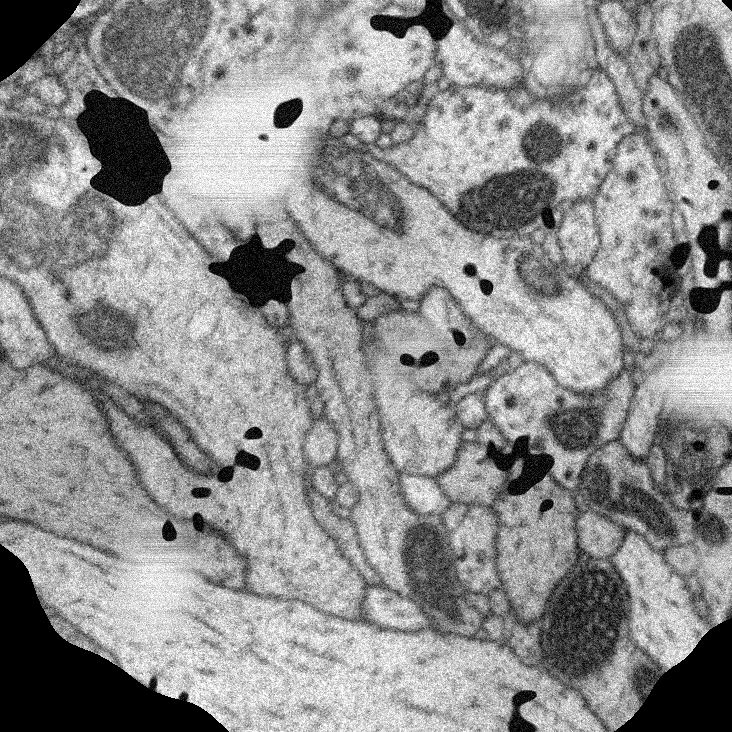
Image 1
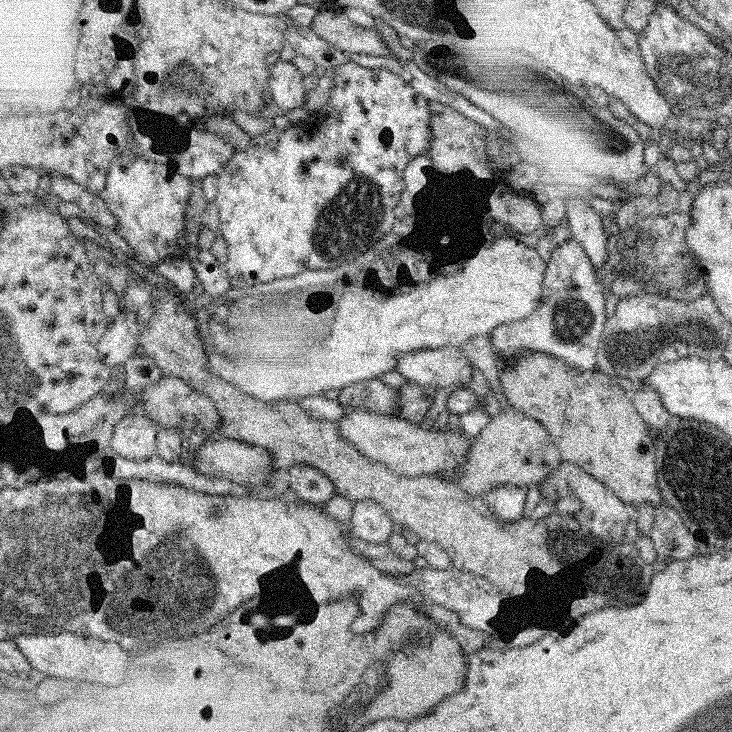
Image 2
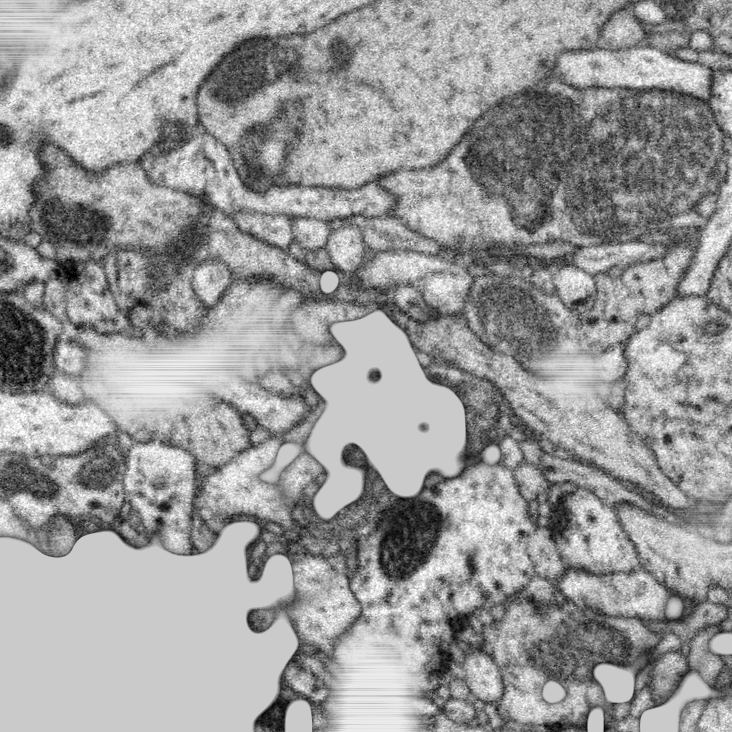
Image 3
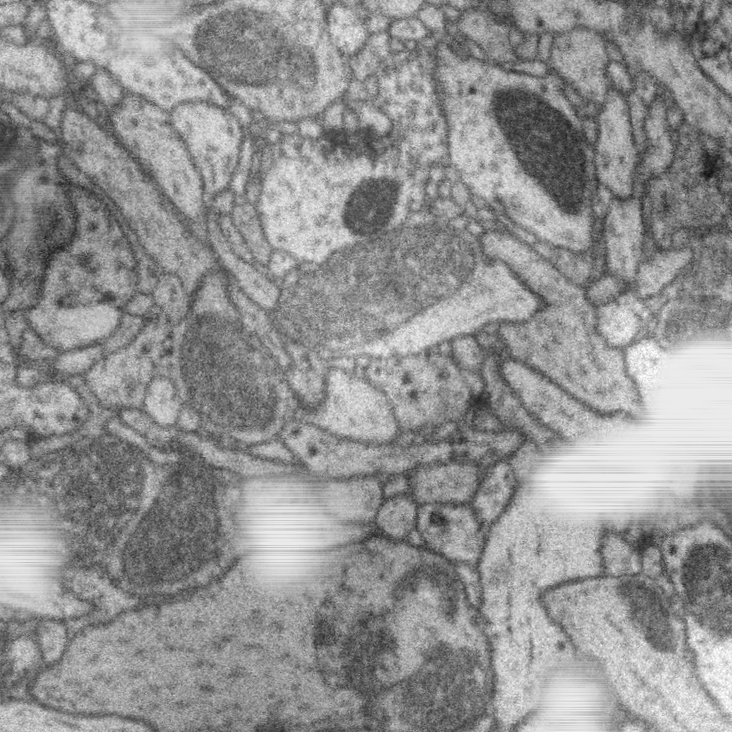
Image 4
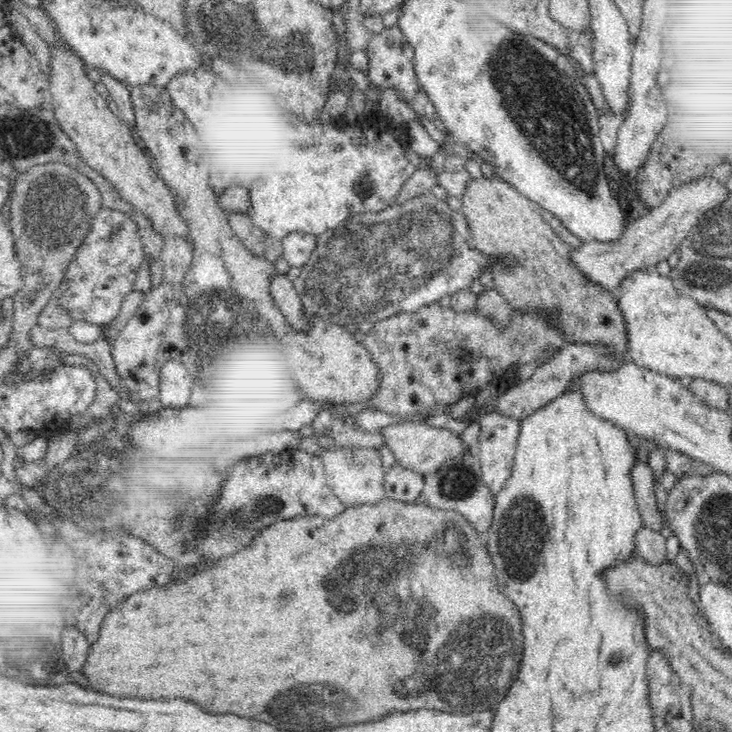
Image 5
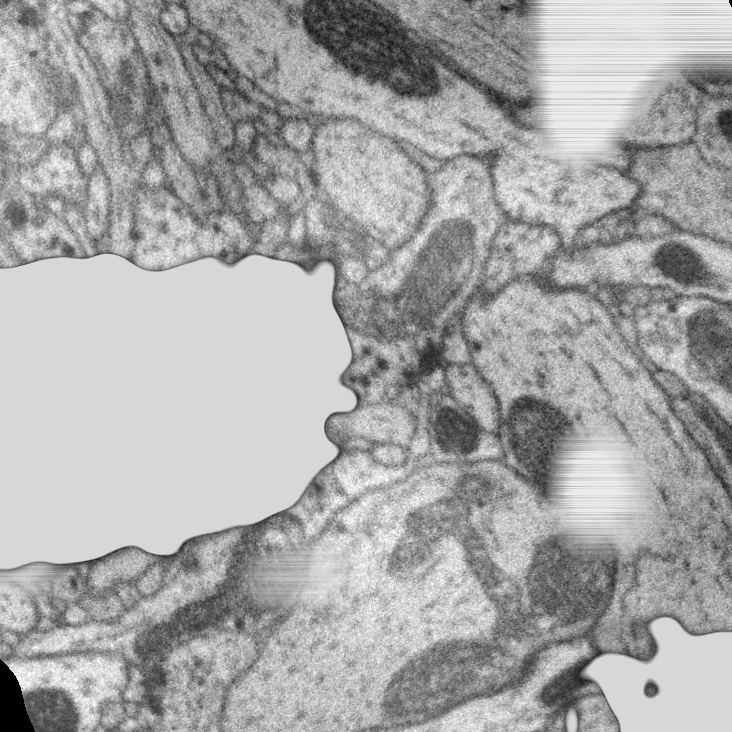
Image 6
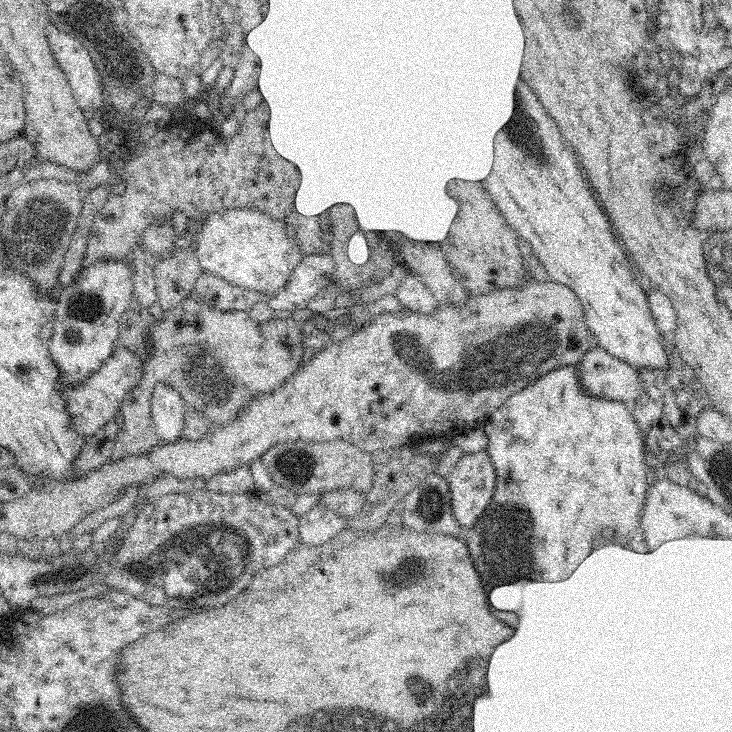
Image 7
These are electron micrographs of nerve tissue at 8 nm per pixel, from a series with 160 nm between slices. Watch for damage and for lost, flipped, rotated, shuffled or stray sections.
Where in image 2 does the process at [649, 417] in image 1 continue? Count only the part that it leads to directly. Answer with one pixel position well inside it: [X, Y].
[585, 224]

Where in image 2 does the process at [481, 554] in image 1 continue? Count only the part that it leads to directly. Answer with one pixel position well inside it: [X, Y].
[604, 514]

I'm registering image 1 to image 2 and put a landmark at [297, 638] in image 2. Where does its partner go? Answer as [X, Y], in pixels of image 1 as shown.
[178, 463]

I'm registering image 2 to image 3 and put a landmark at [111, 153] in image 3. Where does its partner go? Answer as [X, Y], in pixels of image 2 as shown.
[575, 649]

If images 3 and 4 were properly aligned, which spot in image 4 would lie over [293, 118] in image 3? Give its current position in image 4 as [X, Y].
[390, 633]

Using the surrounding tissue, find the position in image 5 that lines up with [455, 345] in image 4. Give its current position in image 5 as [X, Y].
[461, 310]

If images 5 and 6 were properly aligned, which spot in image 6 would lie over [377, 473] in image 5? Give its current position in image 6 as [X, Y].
[378, 455]

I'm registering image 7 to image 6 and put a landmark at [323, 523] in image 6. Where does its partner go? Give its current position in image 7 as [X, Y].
[280, 548]

